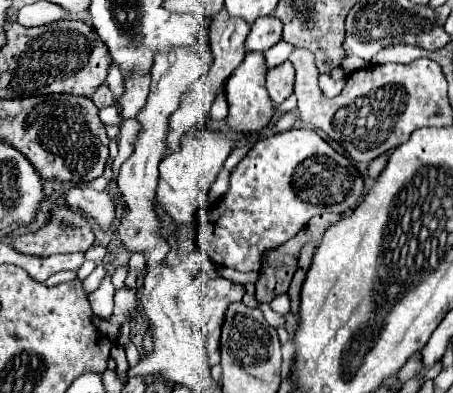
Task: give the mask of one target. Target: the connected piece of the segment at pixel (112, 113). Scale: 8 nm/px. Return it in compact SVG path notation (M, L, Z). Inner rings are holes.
M114 105L100 109L100 119L102 119L106 125L120 125L120 123L122 123L120 113L118 113L118 109L116 109Z

